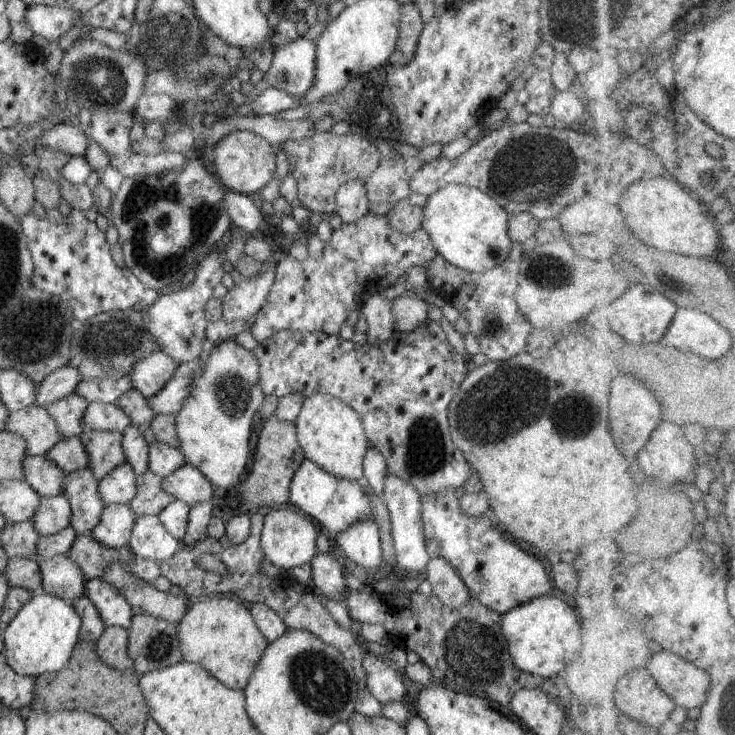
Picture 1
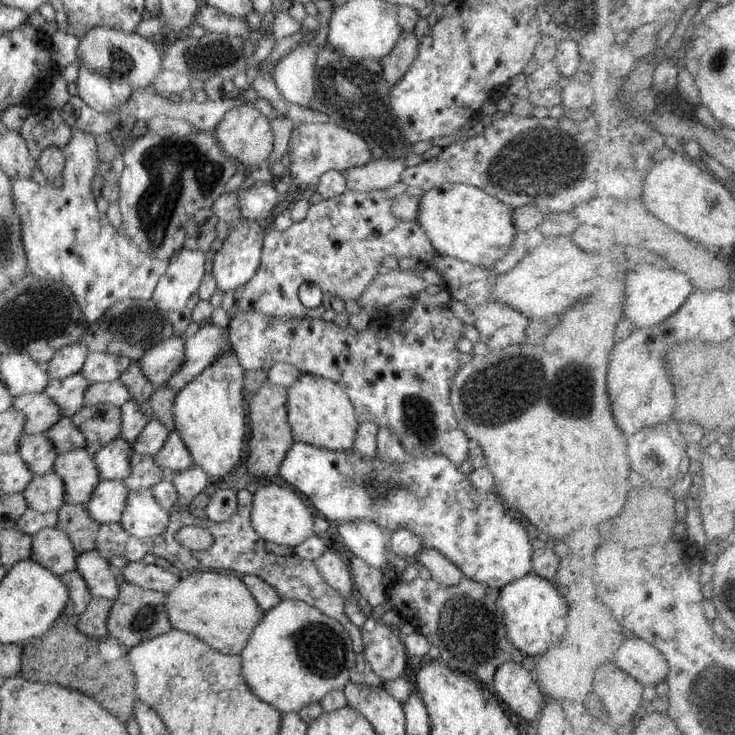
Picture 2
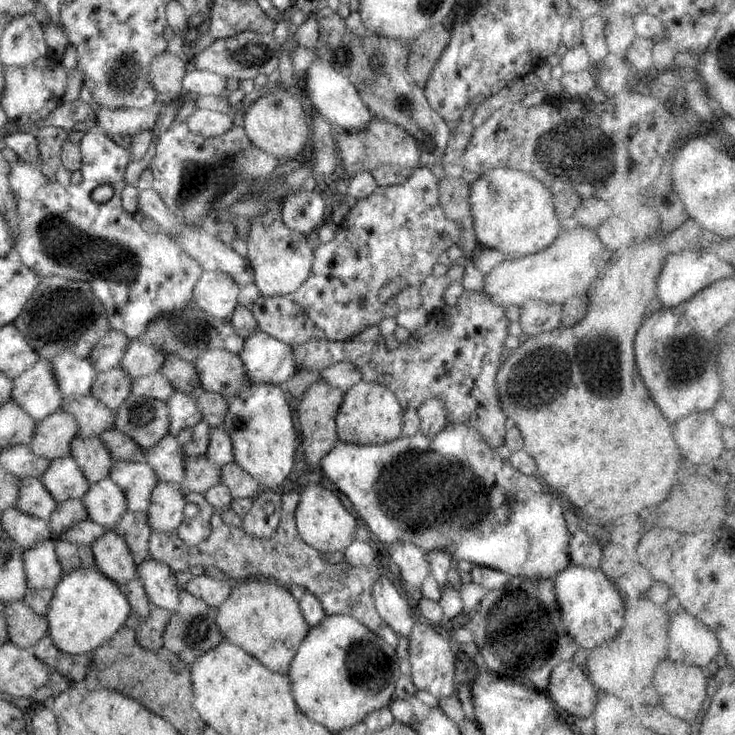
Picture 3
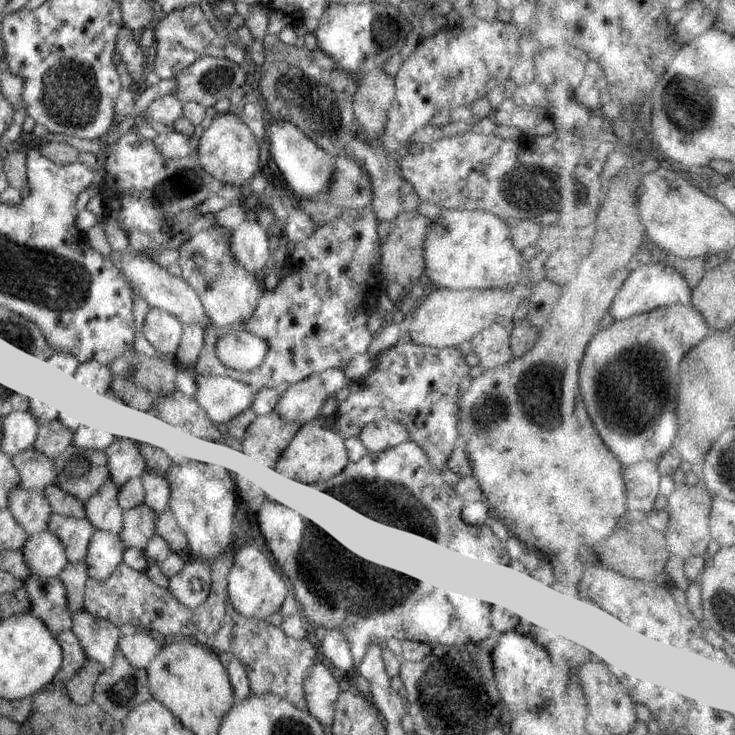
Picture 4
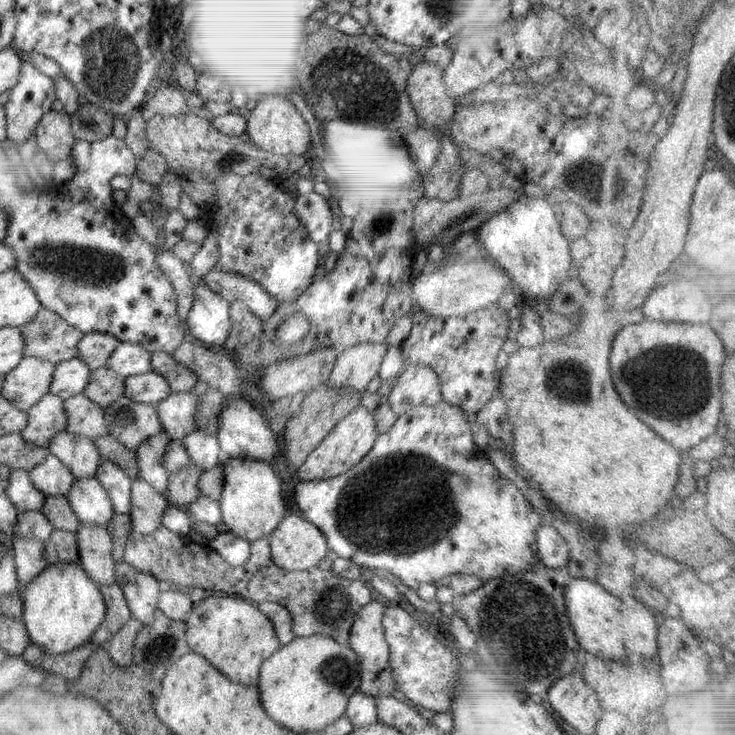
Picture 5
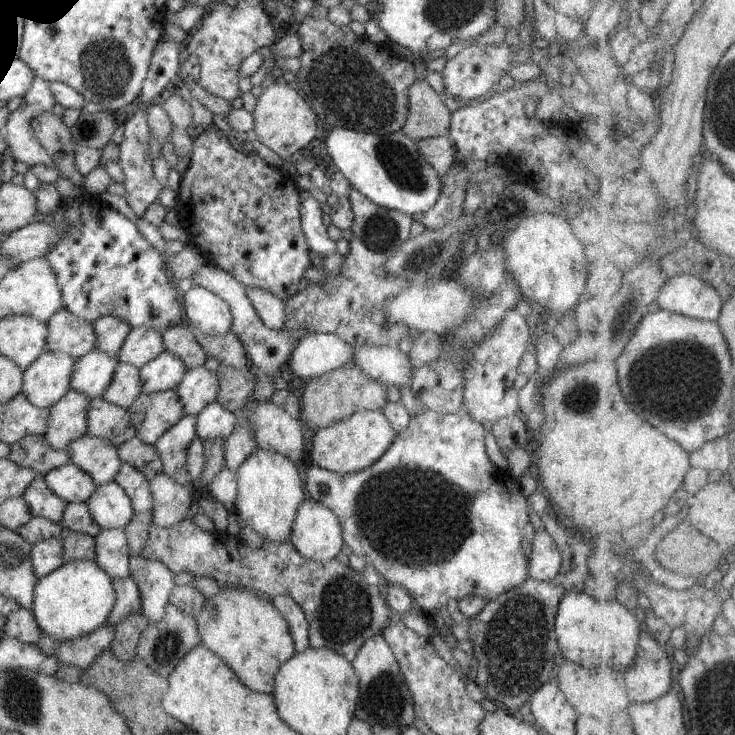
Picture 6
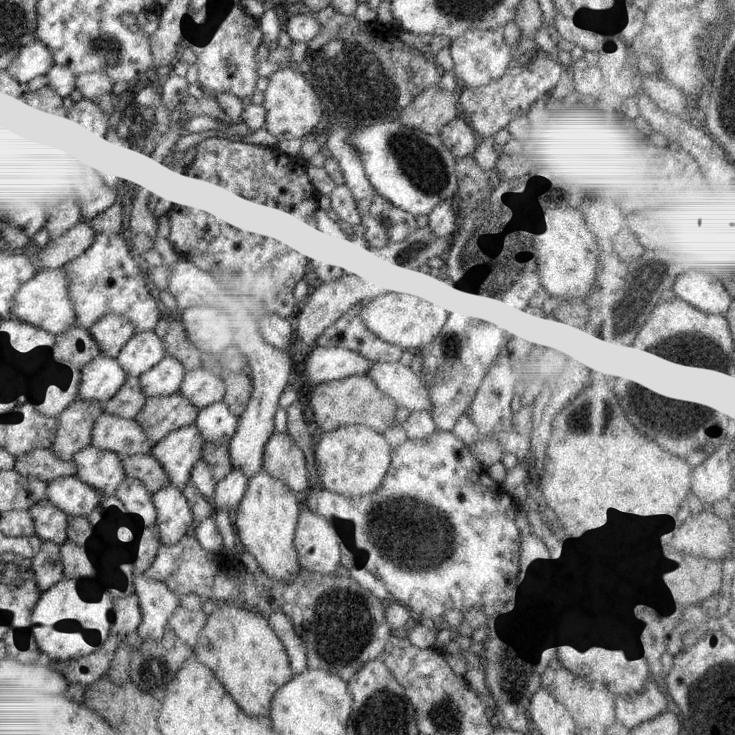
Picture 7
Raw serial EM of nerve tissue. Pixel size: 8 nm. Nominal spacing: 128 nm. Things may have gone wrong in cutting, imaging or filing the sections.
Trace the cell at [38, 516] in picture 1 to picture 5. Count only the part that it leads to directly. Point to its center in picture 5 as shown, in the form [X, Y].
[91, 502]

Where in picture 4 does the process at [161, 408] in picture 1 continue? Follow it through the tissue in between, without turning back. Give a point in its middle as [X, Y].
[221, 398]

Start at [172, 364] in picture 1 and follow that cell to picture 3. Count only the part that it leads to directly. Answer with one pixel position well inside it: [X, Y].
[220, 371]

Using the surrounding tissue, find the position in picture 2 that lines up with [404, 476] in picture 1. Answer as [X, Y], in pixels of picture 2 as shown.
[396, 460]

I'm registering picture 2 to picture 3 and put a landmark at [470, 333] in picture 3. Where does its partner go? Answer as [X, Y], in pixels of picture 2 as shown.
[433, 339]

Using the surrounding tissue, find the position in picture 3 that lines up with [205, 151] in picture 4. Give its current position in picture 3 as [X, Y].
[261, 119]

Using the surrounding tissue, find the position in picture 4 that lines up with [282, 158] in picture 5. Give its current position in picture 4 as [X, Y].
[237, 175]

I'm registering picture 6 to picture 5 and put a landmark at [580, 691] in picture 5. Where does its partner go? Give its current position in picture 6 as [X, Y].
[554, 700]

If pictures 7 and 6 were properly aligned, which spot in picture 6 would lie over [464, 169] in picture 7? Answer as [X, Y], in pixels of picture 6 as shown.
[460, 180]

